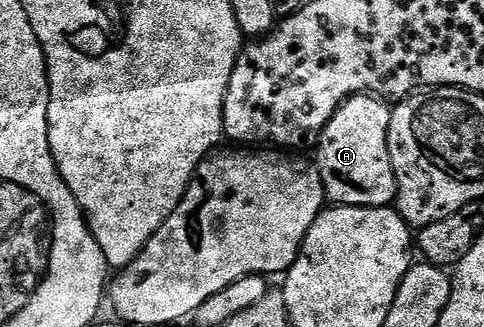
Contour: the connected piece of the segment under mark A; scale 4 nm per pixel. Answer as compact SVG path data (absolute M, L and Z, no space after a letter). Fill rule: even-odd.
M368 94L352 96L321 131L315 163L321 170L326 197L347 208L384 208L397 199L397 179L389 153L391 108Z

